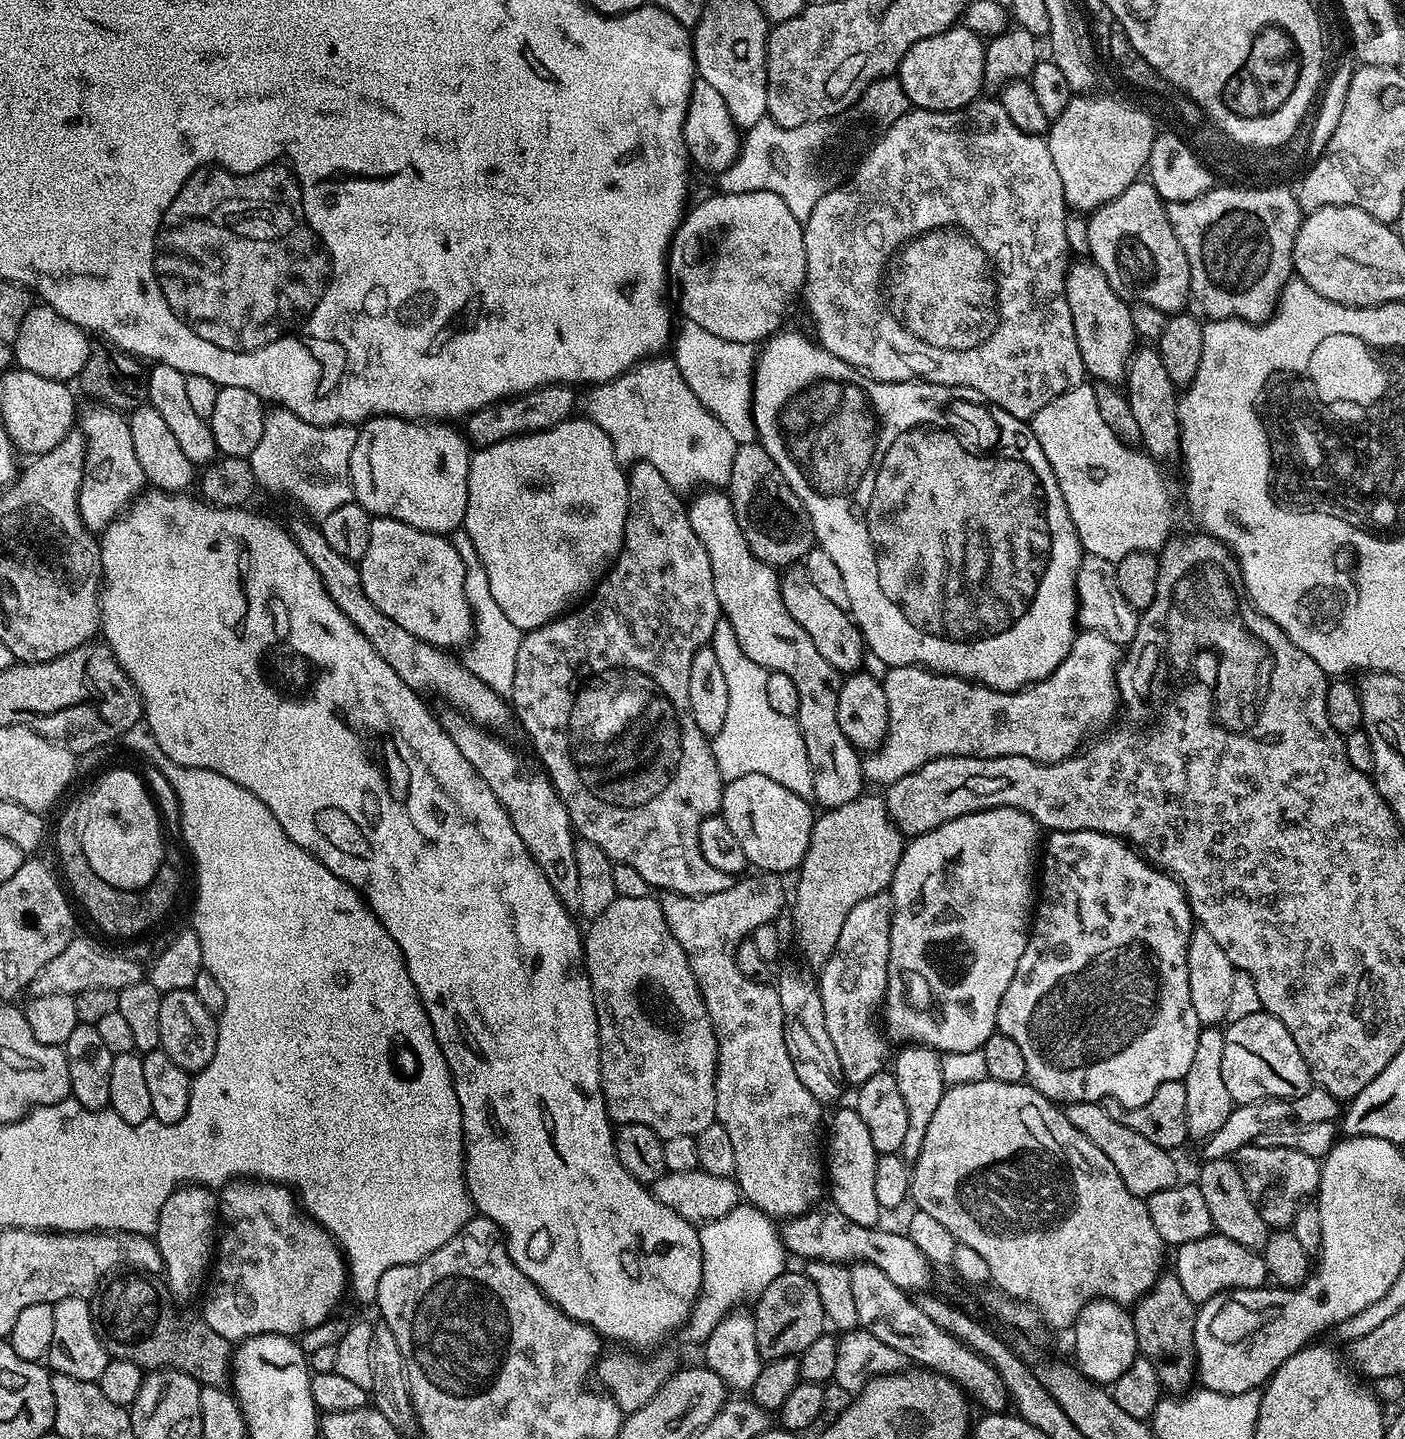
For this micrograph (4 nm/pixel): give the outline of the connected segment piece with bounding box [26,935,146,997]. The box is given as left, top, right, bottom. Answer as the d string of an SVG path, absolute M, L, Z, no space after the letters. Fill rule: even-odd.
M77 935L58 954L58 958L52 958L42 966L42 970L30 982L26 992L29 997L41 996L42 994L70 994L76 997L82 990L98 990L110 988L119 990L131 984L141 983L145 979L146 968L143 963L133 960L131 955L120 952L111 952L108 948L99 948L92 940Z

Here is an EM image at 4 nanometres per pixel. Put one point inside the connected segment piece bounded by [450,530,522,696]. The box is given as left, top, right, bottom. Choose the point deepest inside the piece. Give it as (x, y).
(495, 642)

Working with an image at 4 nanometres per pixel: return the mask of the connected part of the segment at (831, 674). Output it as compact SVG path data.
M700 490L692 498L692 504L690 500L687 505L690 526L706 546L706 554L710 554L714 594L718 594L723 619L734 630L742 654L769 672L786 674L798 690L798 714L794 719L806 742L815 803L827 810L854 802L854 798L865 795L866 781L861 753L848 741L846 734L842 734L842 726L838 726L841 673L818 654L810 634L806 634L790 616L790 610L786 610L780 593L781 577L773 565L762 563L750 550L727 491Z

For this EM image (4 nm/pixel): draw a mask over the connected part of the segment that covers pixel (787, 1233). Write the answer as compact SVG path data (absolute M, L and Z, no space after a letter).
M828 1206L825 1212L821 1210L813 1210L804 1212L801 1216L794 1216L782 1224L782 1239L785 1249L789 1253L792 1252L796 1256L801 1256L801 1261L822 1260L826 1264L843 1264L851 1266L857 1262L862 1264L873 1264L882 1270L882 1274L886 1274L886 1278L890 1278L890 1282L894 1282L894 1286L903 1288L909 1294L919 1293L921 1290L927 1289L928 1283L932 1280L933 1265L928 1263L926 1254L922 1254L922 1250L918 1250L918 1246L914 1246L914 1242L910 1242L910 1238L903 1231L900 1232L883 1232L880 1226L866 1227L852 1222L845 1214L839 1212L836 1207Z

